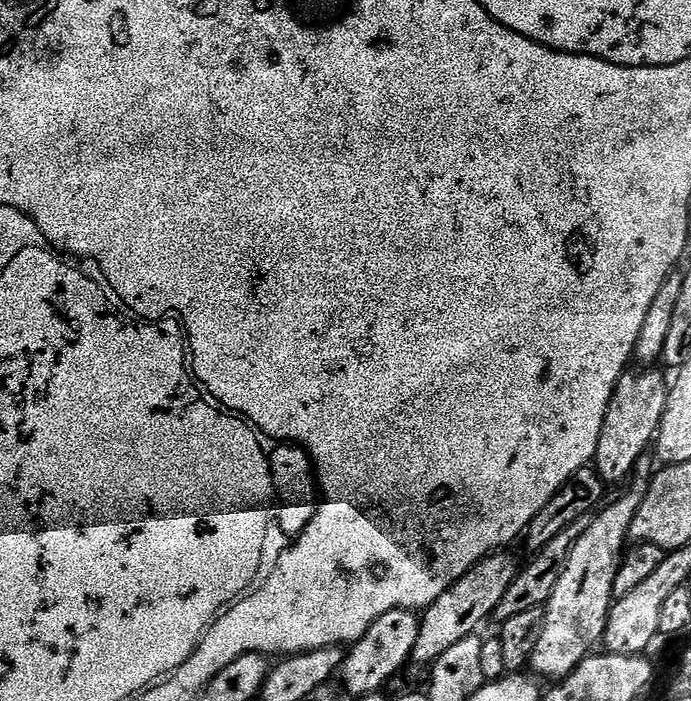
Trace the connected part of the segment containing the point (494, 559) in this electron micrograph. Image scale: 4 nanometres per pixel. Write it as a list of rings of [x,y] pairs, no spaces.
[[[493,554],[487,556],[476,564],[466,575],[458,578],[450,590],[446,590],[442,595],[430,605],[423,609],[420,629],[418,630],[418,642],[414,642],[411,663],[424,664],[430,666],[450,646],[462,642],[462,638],[473,635],[477,631],[476,627],[483,622],[487,616],[491,617],[496,611],[498,602],[502,602],[506,590],[510,590],[510,582],[514,582],[518,571],[518,564],[515,564],[508,554]]]

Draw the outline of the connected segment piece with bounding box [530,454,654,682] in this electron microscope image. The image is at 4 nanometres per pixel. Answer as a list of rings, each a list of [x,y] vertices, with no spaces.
[[[646,454],[638,458],[636,468],[626,484],[628,493],[618,497],[613,504],[605,503],[587,521],[582,538],[574,542],[572,552],[558,578],[558,586],[554,586],[554,594],[550,594],[544,608],[542,634],[538,638],[538,646],[534,650],[530,665],[531,671],[537,677],[545,676],[546,679],[552,680],[548,682],[563,680],[586,657],[593,655],[595,648],[592,647],[595,644],[597,647],[603,641],[606,618],[614,599],[612,587],[616,571],[620,567],[621,553],[625,551],[630,540],[634,514],[638,514],[638,506],[642,506],[648,487],[652,485],[652,464],[654,465],[654,460],[651,455]]]

